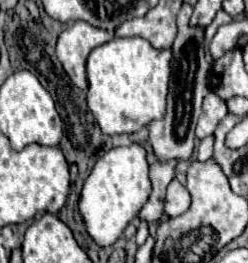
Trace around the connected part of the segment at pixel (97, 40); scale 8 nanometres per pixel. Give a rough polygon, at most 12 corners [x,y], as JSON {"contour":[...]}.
{"contour":[[85,21],[57,41],[57,59],[85,91],[85,59],[111,37]]}

